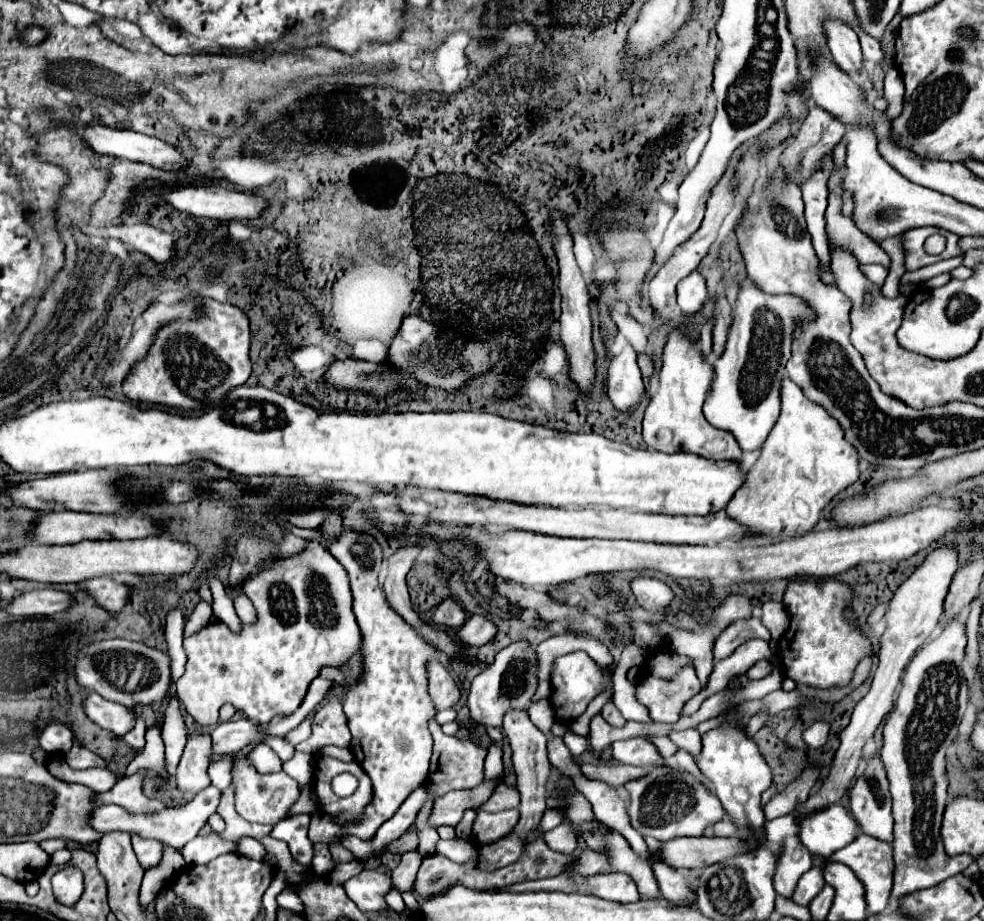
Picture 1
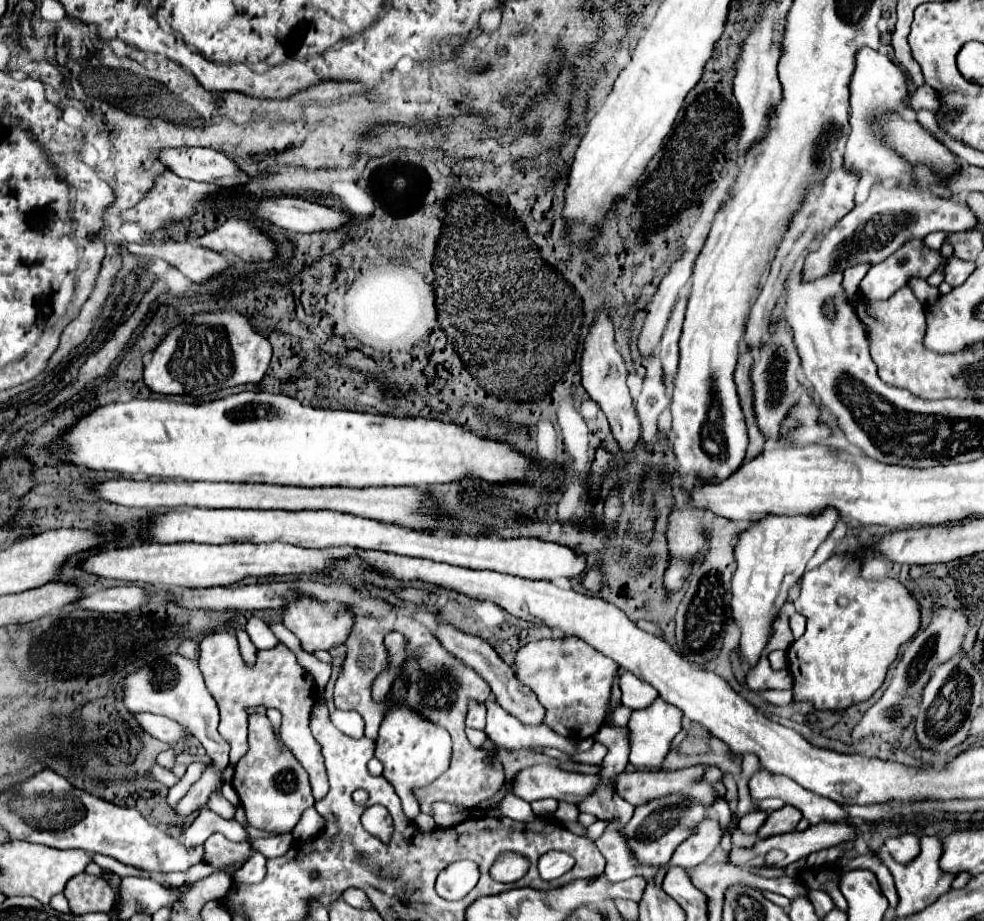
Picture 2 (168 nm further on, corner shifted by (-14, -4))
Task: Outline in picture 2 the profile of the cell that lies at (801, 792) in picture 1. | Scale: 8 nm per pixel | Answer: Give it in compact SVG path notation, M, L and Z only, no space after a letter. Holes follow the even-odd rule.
M784 805L778 811L772 811L766 819L766 823L758 829L758 837L766 839L770 835L778 835L778 833L790 833L796 829L798 821L802 819L802 813L798 809L794 809L792 805Z

